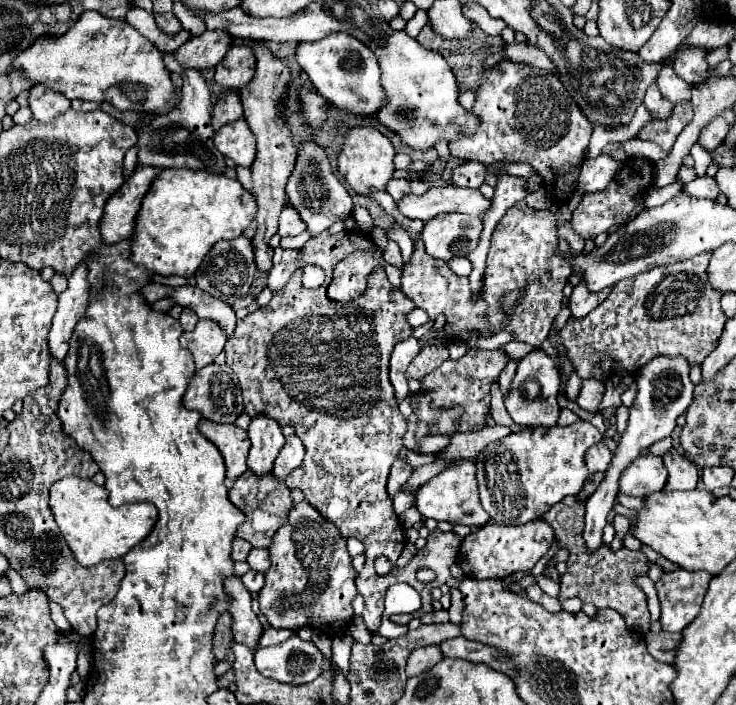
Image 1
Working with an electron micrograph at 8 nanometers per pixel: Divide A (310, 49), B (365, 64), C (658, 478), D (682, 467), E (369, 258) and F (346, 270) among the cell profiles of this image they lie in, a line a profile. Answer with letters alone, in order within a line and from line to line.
A B
C
D
E F

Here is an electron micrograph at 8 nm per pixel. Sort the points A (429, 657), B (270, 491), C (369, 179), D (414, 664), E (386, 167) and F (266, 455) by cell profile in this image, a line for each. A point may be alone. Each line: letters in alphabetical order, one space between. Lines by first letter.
A D
B
C E
F

